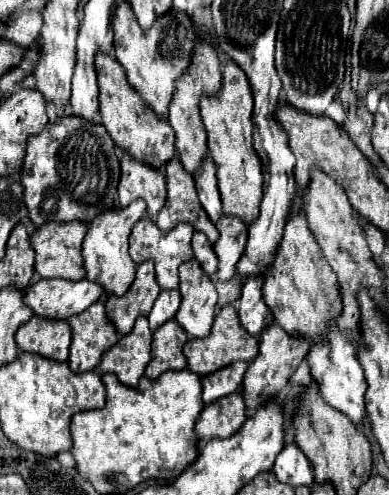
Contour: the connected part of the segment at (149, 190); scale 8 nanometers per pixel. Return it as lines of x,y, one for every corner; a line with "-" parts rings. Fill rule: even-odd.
123,154
117,206
125,208
133,200
143,198
147,202
149,216
157,216
167,196
165,190
167,188
161,170
151,170
151,166
143,166
141,162
135,162
135,158
127,158
127,154

